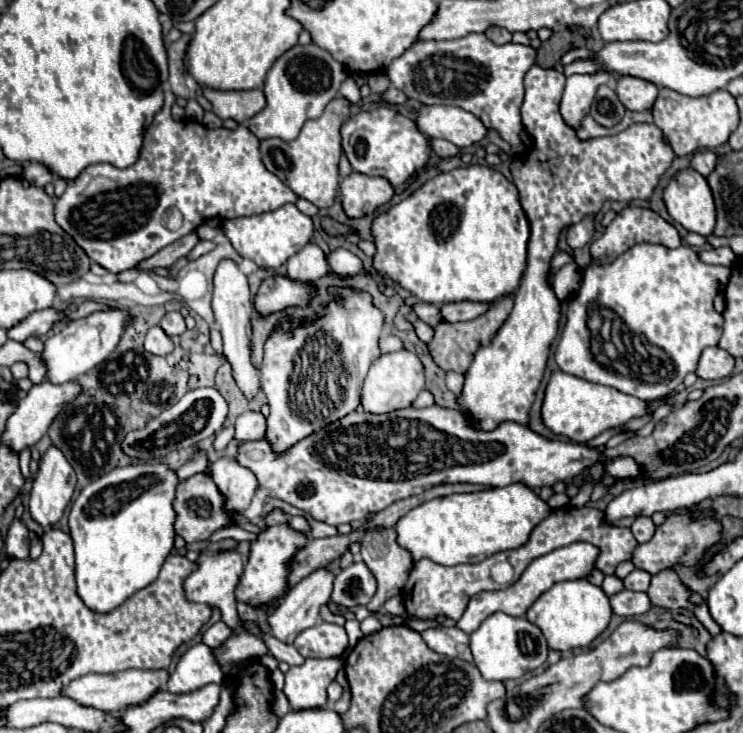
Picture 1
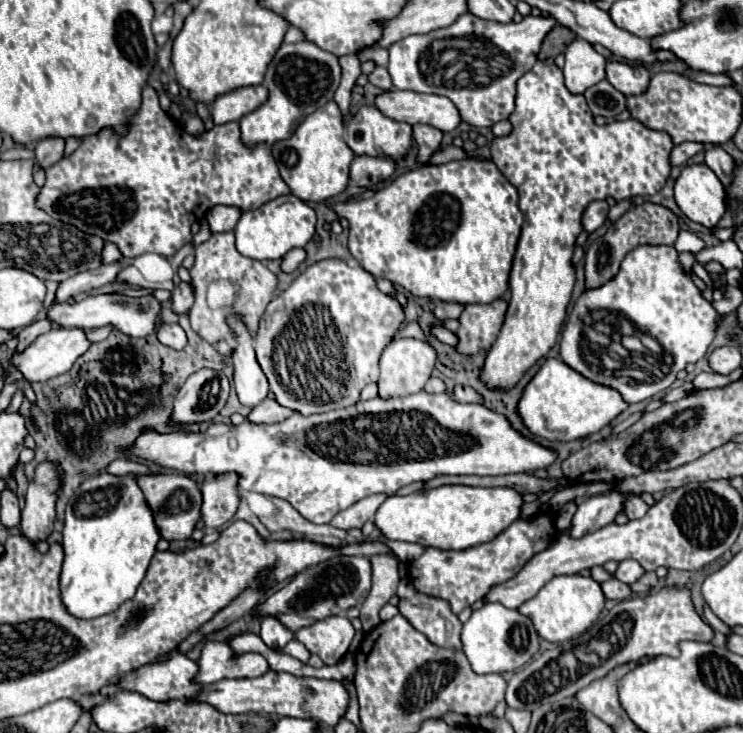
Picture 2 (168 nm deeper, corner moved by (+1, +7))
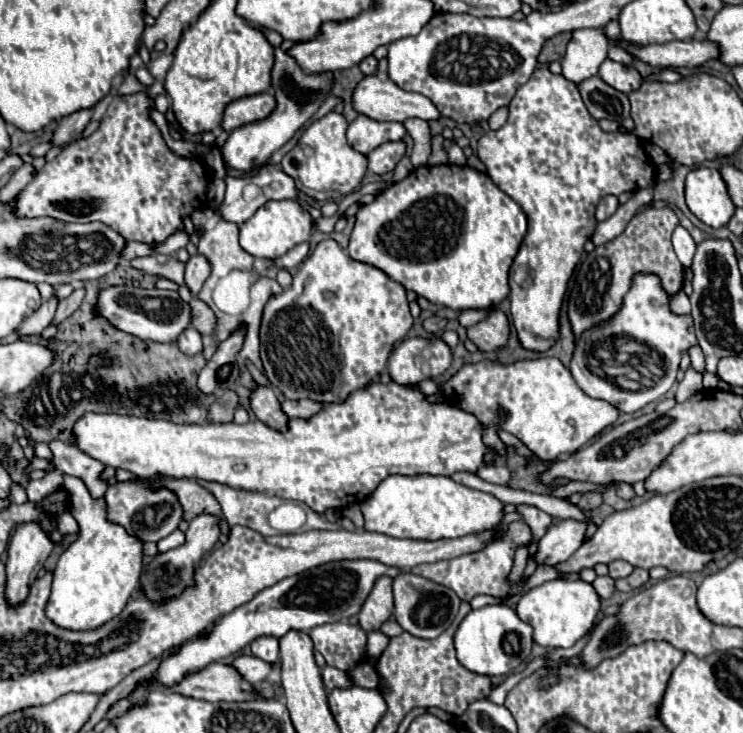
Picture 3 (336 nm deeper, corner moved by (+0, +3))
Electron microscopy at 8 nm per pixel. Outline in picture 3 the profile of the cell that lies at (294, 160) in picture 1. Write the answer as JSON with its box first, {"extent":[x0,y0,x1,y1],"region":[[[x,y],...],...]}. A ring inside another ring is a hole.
{"extent":[281,111,367,201],"region":[[[337,111],[327,113],[303,129],[297,145],[281,161],[283,171],[295,181],[297,191],[315,201],[329,201],[349,195],[359,187],[367,171],[367,157],[347,143],[345,131],[347,119]]]}

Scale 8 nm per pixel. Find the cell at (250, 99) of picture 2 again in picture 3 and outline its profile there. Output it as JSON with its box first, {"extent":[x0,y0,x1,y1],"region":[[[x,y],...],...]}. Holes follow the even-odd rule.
{"extent":[221,93,275,133],"region":[[[257,93],[231,101],[225,107],[221,127],[231,133],[235,127],[265,119],[275,109],[275,97],[271,93]]]}

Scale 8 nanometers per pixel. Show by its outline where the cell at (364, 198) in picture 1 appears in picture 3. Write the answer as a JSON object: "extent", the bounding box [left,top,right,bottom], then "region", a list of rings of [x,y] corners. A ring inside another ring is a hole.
{"extent":[367,141,405,175],"region":[[[403,141],[381,145],[379,149],[375,149],[367,155],[369,171],[373,171],[375,175],[391,173],[403,155],[405,155],[405,143]]]}

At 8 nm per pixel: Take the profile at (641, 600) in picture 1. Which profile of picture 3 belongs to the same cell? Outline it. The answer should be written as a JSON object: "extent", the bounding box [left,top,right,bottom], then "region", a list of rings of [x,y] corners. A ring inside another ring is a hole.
{"extent":[593,577,615,599],"region":[[[597,577],[597,579],[593,581],[593,587],[595,587],[597,595],[603,597],[603,599],[613,597],[613,593],[615,593],[615,581],[613,581],[611,577]]]}

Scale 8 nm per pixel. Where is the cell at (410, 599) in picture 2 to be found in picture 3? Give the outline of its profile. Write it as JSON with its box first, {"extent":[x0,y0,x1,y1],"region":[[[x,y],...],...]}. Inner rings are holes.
{"extent":[393,573,459,639],"region":[[[403,573],[393,581],[393,595],[395,595],[395,619],[397,623],[415,637],[421,639],[435,639],[439,637],[453,621],[459,611],[459,597],[455,597],[453,589],[443,585],[435,585],[423,577],[415,577],[413,573]]]}

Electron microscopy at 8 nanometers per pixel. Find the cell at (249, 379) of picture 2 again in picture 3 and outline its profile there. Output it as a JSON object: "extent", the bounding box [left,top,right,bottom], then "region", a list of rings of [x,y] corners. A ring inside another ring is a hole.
{"extent":[249,385,287,429],"region":[[[255,385],[255,389],[249,395],[249,407],[255,413],[255,417],[275,429],[287,427],[287,417],[283,417],[281,405],[271,389],[271,385]]]}

